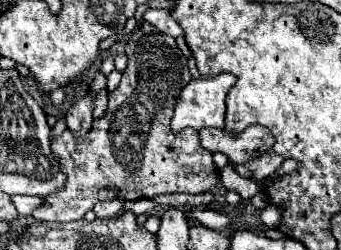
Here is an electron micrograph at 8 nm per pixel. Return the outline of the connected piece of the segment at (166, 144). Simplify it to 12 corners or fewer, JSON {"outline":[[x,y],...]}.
{"outline":[[141,23],[87,137],[51,143],[67,175],[33,211],[219,183],[193,129],[169,127],[191,81],[175,39]]}

